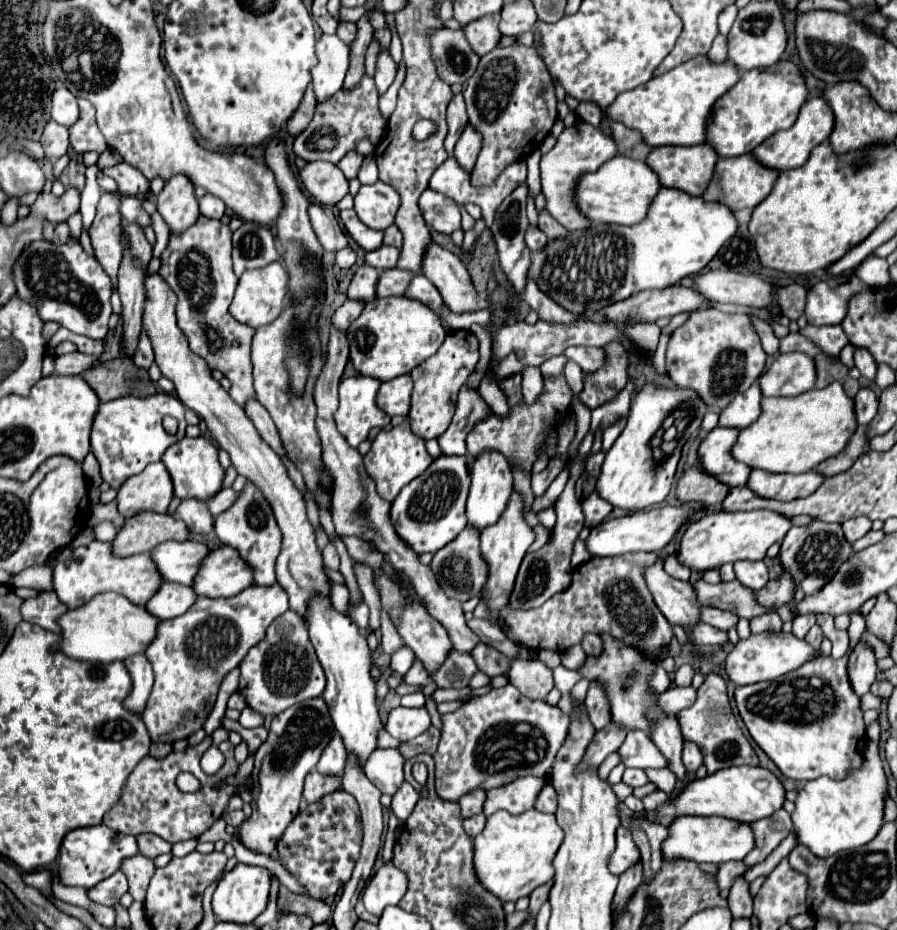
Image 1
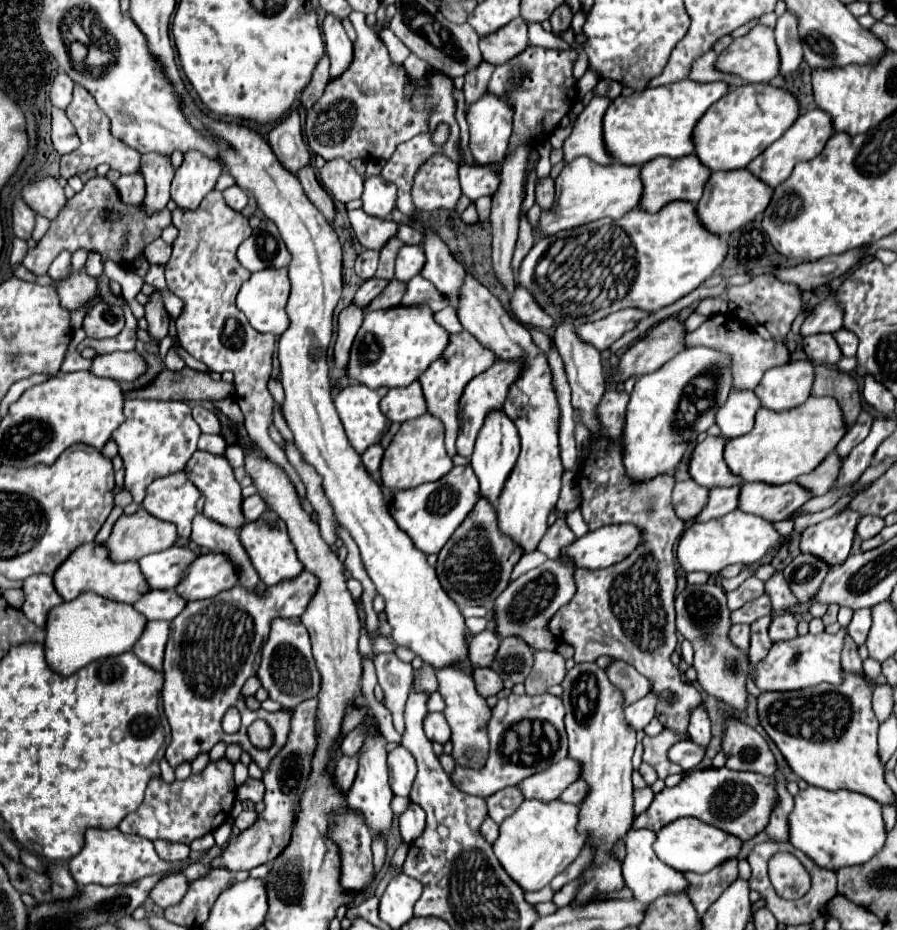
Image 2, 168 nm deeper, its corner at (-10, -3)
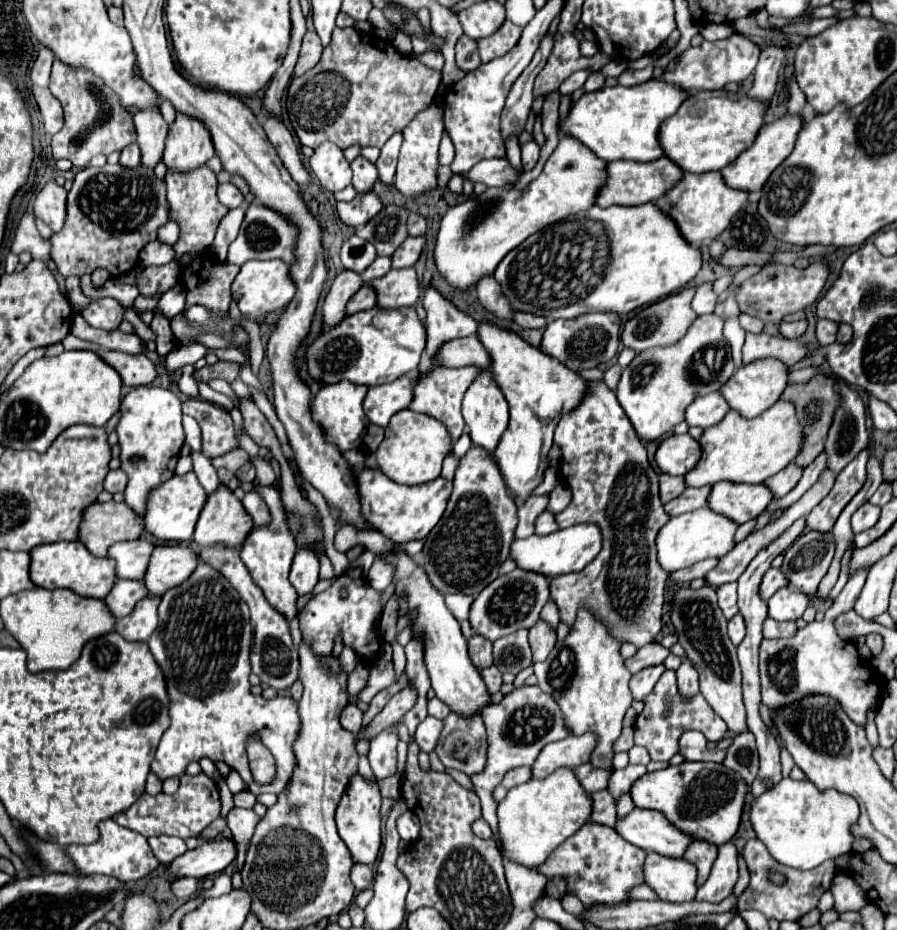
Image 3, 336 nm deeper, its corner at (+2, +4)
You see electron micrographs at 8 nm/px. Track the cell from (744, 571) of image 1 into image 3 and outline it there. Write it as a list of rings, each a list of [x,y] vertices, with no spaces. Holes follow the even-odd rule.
[[[789,586],[779,588],[767,602],[769,616],[773,620],[797,620],[809,606],[809,598],[803,594],[797,594],[797,590],[791,590]]]

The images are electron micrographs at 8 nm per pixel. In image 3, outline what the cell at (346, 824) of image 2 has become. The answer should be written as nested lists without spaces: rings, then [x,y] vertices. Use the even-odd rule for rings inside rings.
[[[353,864],[351,882],[357,890],[365,890],[373,880],[373,870],[367,864]]]

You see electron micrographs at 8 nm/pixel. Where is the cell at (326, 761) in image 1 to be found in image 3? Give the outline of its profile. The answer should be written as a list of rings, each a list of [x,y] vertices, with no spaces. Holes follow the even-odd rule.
[[[345,706],[345,710],[341,712],[341,726],[353,734],[359,732],[359,728],[363,726],[363,710],[359,710],[357,706]]]

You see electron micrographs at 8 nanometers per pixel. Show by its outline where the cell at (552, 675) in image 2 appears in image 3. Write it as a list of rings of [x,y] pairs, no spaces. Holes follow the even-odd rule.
[[[539,620],[529,630],[529,644],[531,644],[531,650],[533,650],[533,664],[543,662],[549,656],[549,652],[555,646],[555,638],[557,638],[555,630],[549,628],[543,620]]]

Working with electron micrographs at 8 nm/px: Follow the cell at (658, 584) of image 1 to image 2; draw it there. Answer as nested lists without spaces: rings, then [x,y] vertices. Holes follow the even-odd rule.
[[[715,583],[689,585],[683,593],[677,595],[675,609],[677,609],[677,629],[695,649],[693,667],[697,671],[697,683],[701,685],[701,689],[713,695],[717,701],[725,703],[727,707],[735,711],[745,711],[749,661],[747,661],[747,651],[733,645],[729,639],[731,611],[727,607],[723,587]]]

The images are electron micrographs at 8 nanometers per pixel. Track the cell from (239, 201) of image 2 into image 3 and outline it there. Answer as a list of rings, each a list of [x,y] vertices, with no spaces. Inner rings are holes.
[[[219,182],[217,188],[217,198],[221,204],[229,206],[229,208],[237,208],[243,204],[243,194],[239,192],[239,188],[231,182]]]

